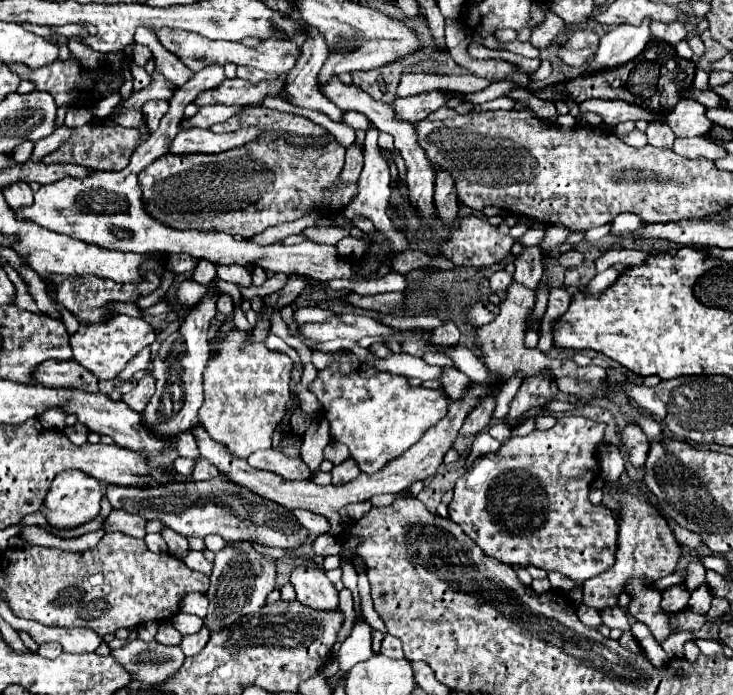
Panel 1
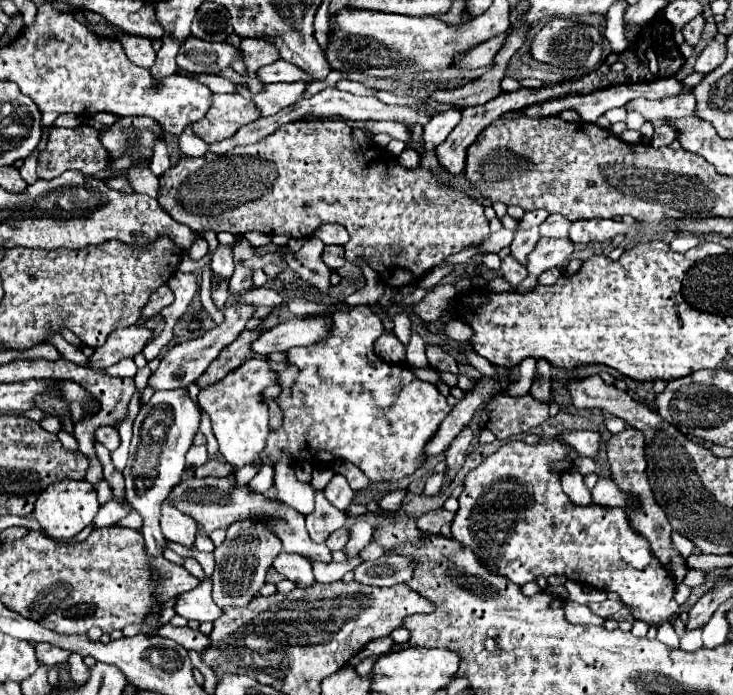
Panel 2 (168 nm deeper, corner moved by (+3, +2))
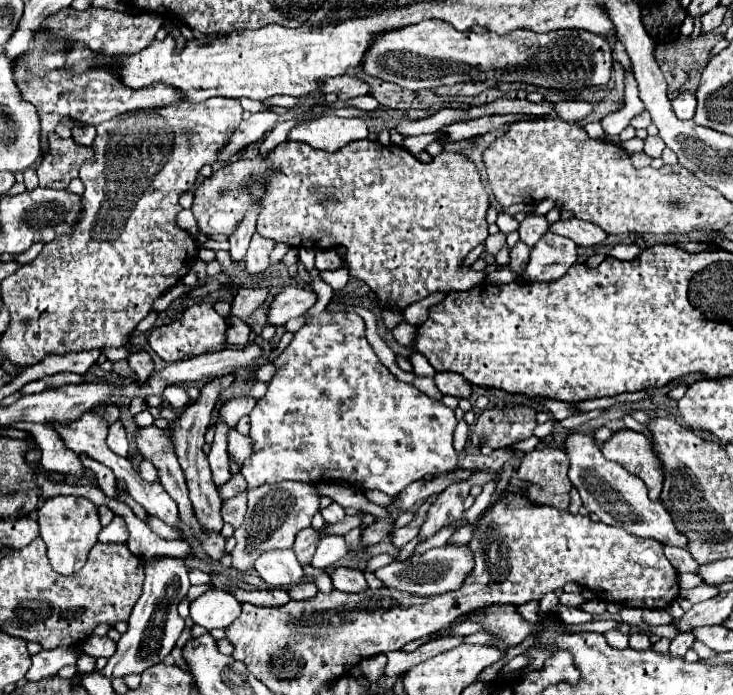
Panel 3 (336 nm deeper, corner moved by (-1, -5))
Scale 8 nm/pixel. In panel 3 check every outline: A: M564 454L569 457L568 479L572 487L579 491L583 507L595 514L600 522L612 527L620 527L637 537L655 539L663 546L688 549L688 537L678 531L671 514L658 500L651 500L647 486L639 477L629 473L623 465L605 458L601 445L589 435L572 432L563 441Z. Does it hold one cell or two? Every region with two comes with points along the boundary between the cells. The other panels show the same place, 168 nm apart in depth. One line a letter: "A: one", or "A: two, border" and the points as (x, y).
A: one

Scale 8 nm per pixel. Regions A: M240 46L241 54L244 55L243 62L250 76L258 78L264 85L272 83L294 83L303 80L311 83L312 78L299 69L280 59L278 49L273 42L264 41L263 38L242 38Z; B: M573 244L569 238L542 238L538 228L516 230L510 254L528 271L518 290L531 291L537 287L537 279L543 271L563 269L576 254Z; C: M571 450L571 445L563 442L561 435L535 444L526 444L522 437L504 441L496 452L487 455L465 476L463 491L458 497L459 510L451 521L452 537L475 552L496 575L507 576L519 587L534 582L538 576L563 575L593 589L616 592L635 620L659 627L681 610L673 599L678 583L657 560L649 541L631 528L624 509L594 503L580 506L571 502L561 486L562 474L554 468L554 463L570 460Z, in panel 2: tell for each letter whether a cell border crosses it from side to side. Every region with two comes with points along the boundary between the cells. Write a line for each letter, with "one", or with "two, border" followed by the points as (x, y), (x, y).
A: two, border (279, 59), (260, 67), (256, 71), (256, 76)
B: two, border (540, 237), (526, 257), (526, 266)
C: one

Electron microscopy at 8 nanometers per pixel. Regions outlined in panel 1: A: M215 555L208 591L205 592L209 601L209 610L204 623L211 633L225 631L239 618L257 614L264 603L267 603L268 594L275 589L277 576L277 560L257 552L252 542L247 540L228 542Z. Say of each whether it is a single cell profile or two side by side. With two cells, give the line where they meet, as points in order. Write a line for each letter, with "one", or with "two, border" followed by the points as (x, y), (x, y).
A: one

